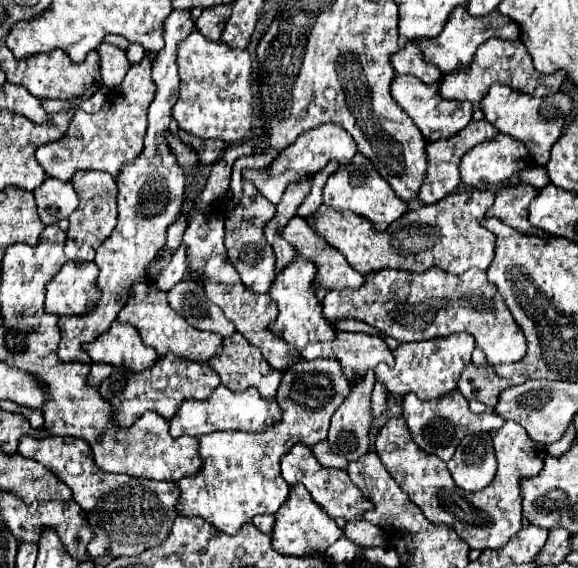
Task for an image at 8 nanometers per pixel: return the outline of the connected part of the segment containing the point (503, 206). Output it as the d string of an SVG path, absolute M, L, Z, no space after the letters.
M515 184L515 186L509 186L509 188L501 188L495 196L495 204L489 208L487 216L495 216L499 220L503 220L505 224L513 226L515 230L519 232L525 232L525 234L537 234L541 238L547 238L545 232L533 228L527 220L527 208L529 208L529 202L537 196L537 188L533 186L527 186L527 184Z

